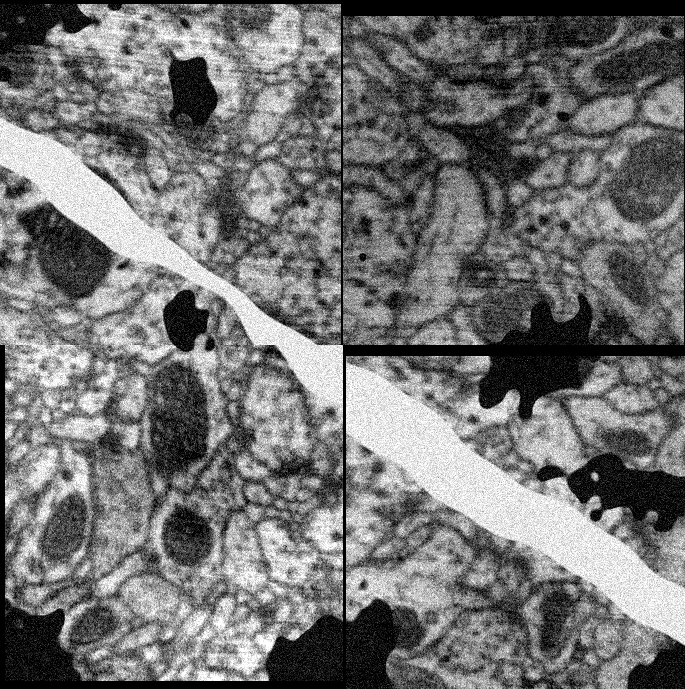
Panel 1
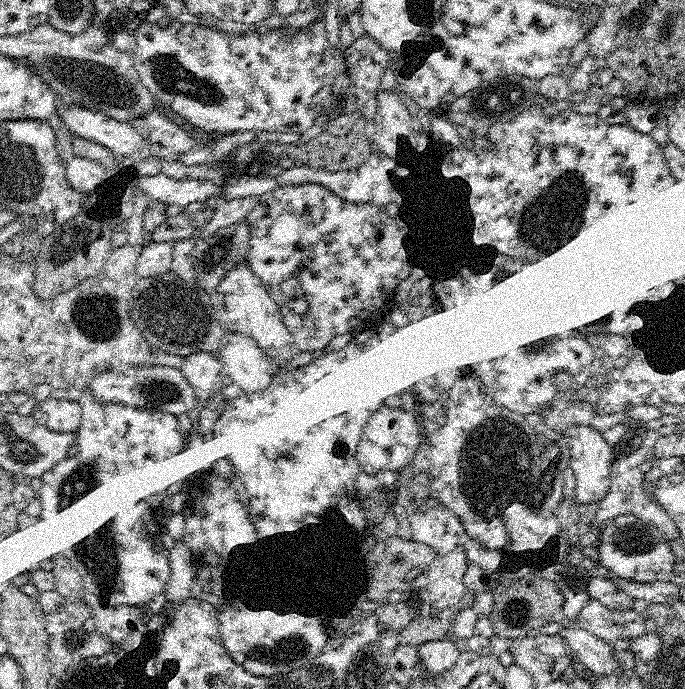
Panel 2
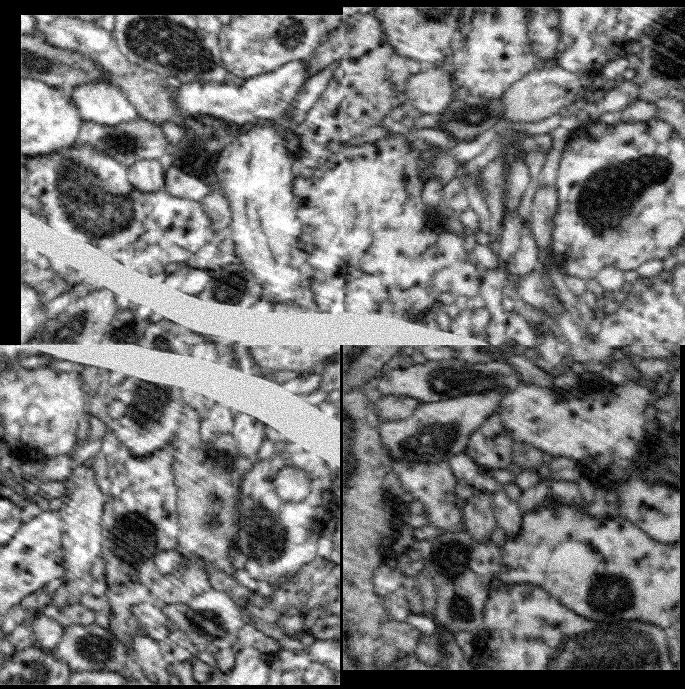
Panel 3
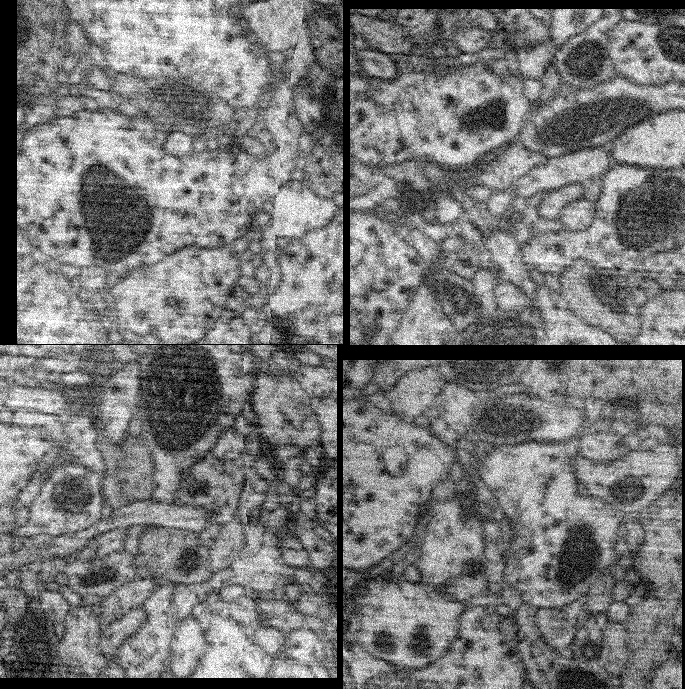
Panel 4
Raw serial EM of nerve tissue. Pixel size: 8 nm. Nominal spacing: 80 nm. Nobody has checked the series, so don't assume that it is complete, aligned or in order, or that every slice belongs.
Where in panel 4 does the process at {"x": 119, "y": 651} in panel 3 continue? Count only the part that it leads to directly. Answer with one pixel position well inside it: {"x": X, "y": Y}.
{"x": 253, "y": 662}

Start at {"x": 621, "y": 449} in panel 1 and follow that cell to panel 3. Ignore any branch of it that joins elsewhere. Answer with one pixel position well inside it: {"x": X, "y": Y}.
{"x": 438, "y": 429}

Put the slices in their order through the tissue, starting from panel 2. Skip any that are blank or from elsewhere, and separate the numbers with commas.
2, 4, 1, 3

